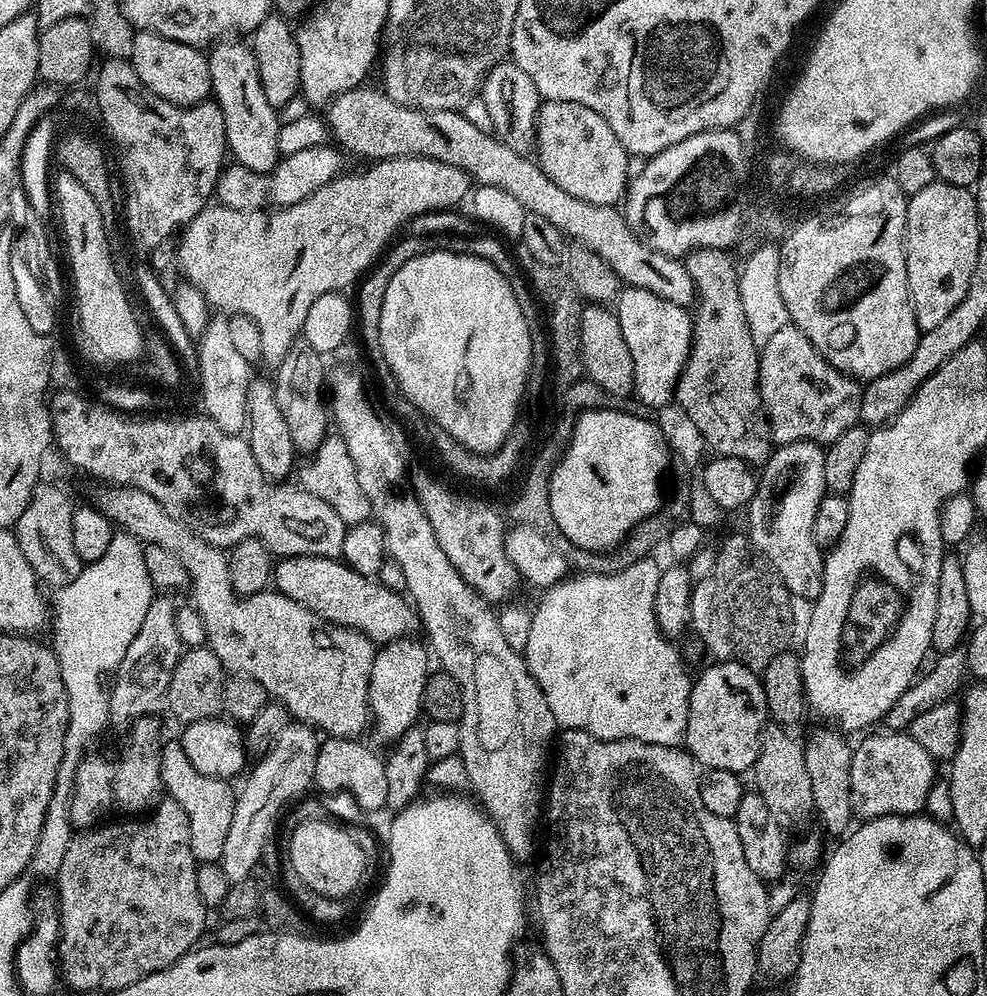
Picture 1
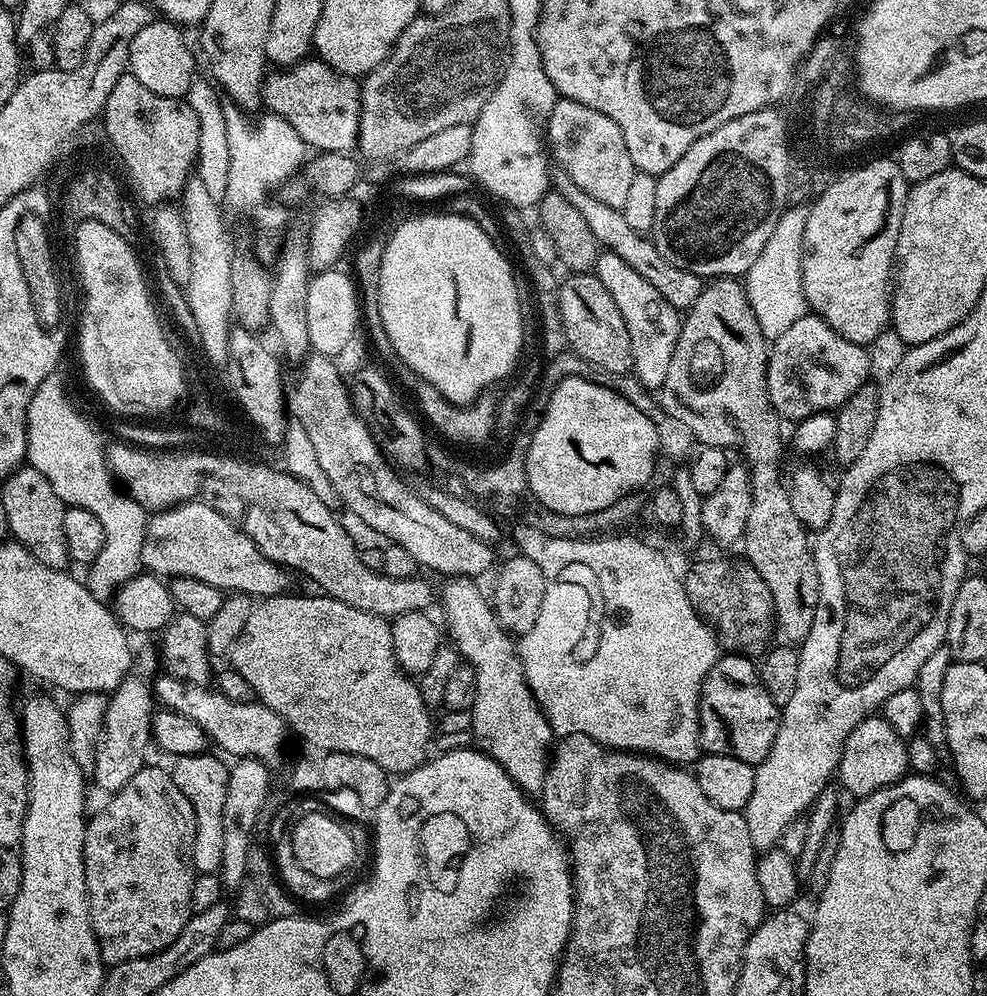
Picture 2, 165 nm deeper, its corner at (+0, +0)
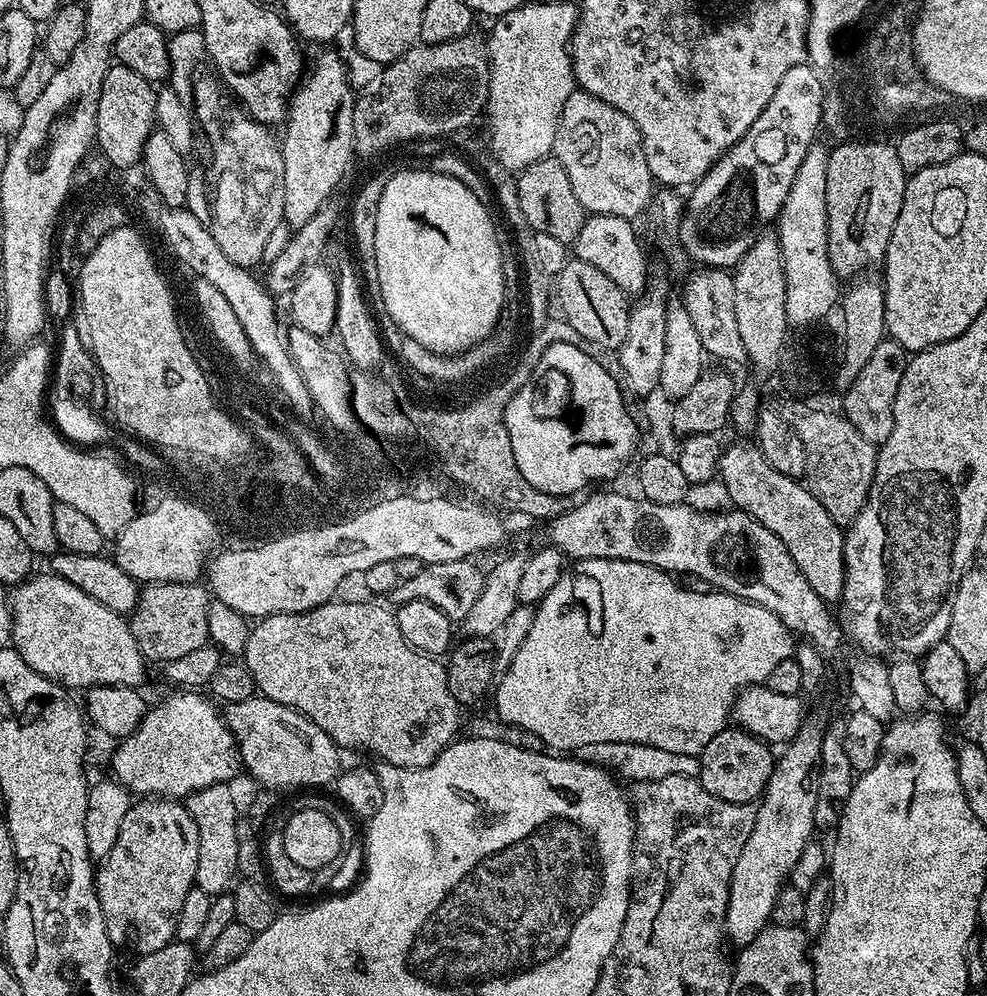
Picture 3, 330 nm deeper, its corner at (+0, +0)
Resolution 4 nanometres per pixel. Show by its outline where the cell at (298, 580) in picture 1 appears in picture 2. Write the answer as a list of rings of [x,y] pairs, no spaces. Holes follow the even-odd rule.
[[[199,498],[157,511],[149,519],[142,542],[142,565],[154,576],[198,578],[198,582],[210,582],[210,586],[225,594],[267,598],[283,596],[289,591],[289,569],[266,558],[242,529],[235,528],[218,510]]]

